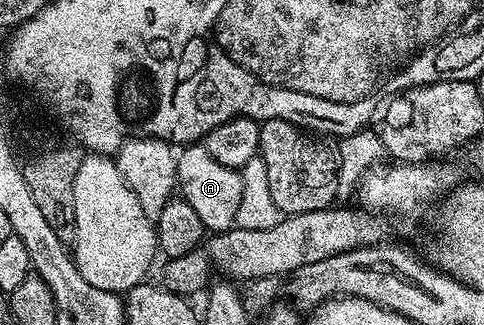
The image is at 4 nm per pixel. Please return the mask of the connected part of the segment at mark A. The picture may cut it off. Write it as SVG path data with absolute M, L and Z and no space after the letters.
M188 144L176 155L176 184L179 197L184 198L190 208L194 208L205 231L219 232L235 227L238 203L242 201L242 176L239 170L218 164L218 160L206 152L203 144Z

